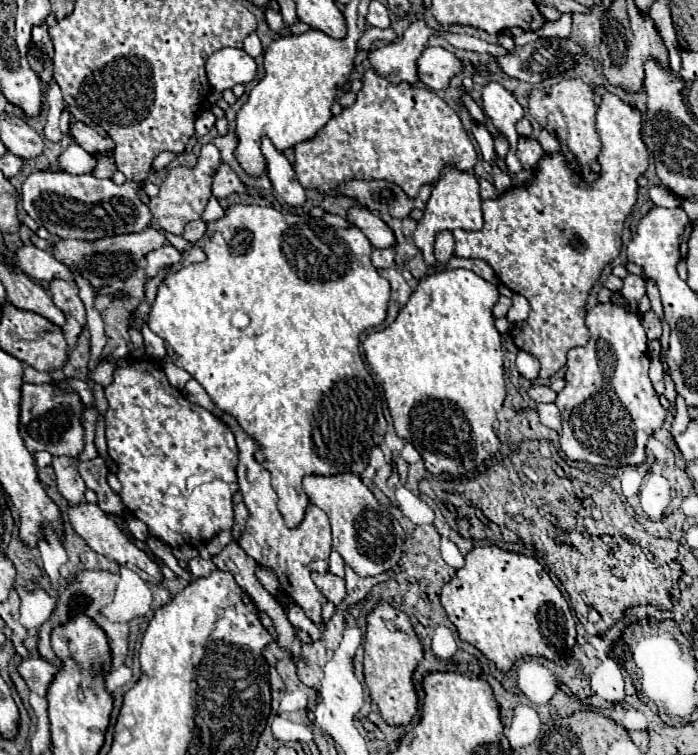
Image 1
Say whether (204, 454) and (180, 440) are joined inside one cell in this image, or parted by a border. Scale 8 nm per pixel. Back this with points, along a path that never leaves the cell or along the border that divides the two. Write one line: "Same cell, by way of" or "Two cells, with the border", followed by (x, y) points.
Same cell, by way of (190, 447), (190, 431)

